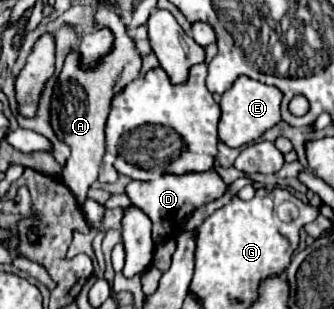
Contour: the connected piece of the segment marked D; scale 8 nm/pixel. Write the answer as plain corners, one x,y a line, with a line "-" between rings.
215,170
201,172
201,174
183,174
183,176
173,176
173,174
163,174
157,180
151,182
139,182
133,180
127,186
127,196
131,198
133,206
143,210
149,220
153,222
153,238
155,242
161,242
163,238
171,238
175,228
181,228
185,218
191,216
199,206
221,198
227,190
227,184
221,180
221,176

